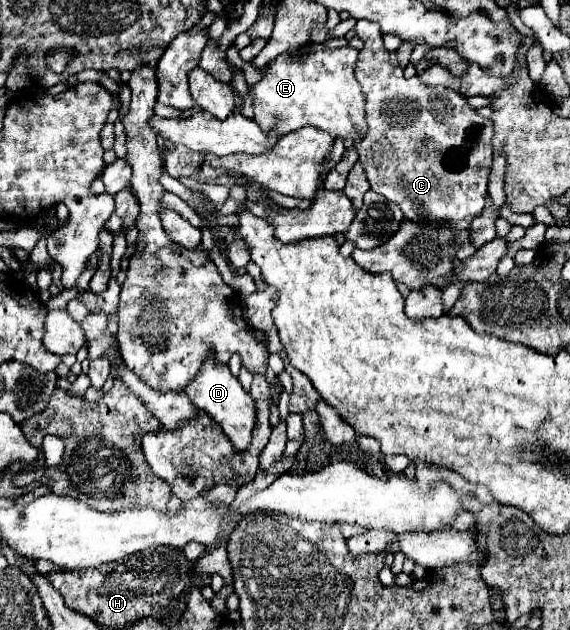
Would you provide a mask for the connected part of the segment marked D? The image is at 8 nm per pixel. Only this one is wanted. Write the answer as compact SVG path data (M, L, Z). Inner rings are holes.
M209 356L205 360L201 372L193 380L193 384L189 384L185 388L185 392L187 392L189 400L193 400L193 404L197 404L197 408L203 408L213 418L213 422L217 426L221 426L221 430L231 440L231 444L235 446L237 452L247 452L251 438L253 438L253 430L257 426L257 408L255 408L251 394L241 388L239 380L235 376L231 376L227 366L217 366L213 362L213 358Z

